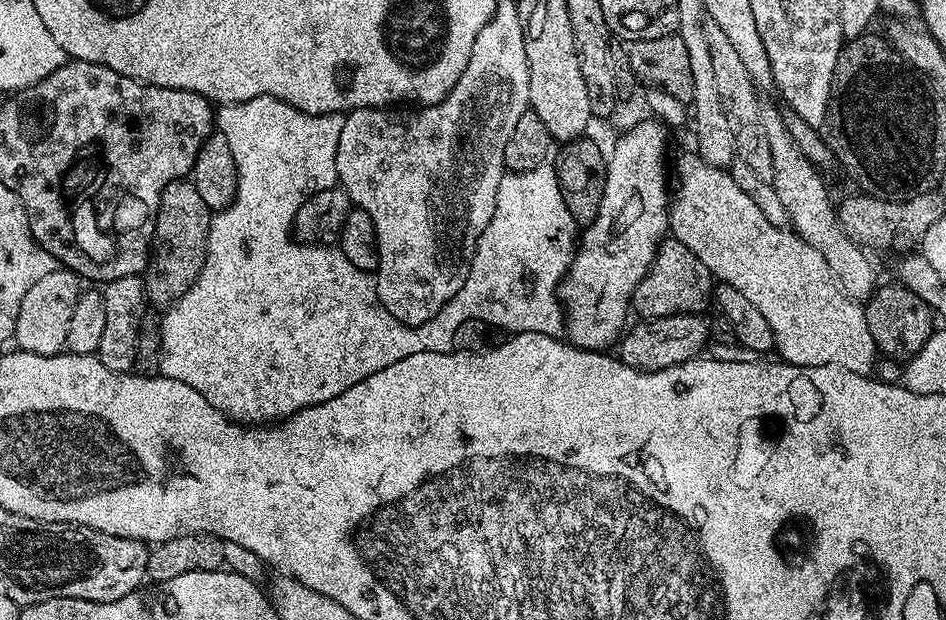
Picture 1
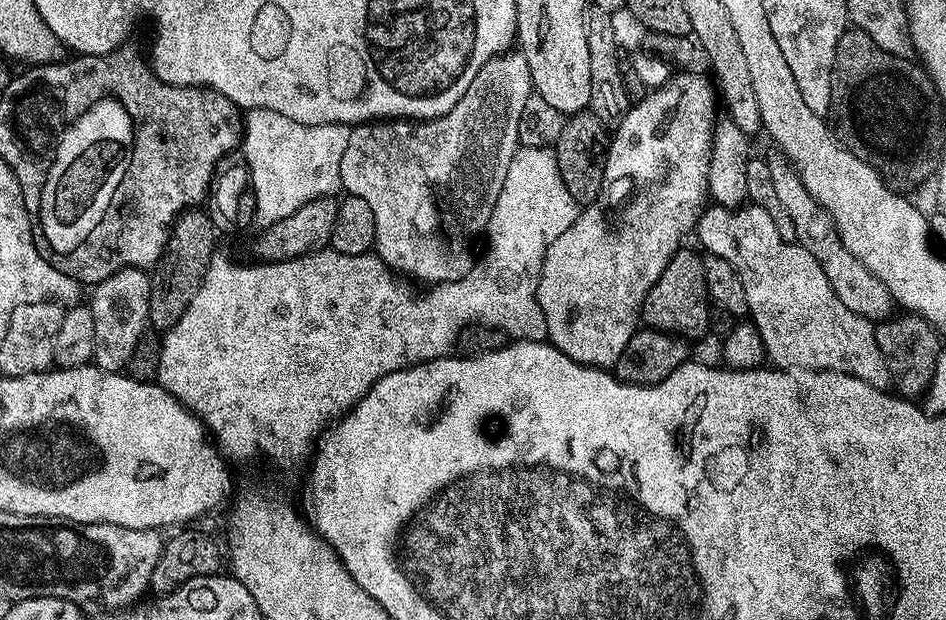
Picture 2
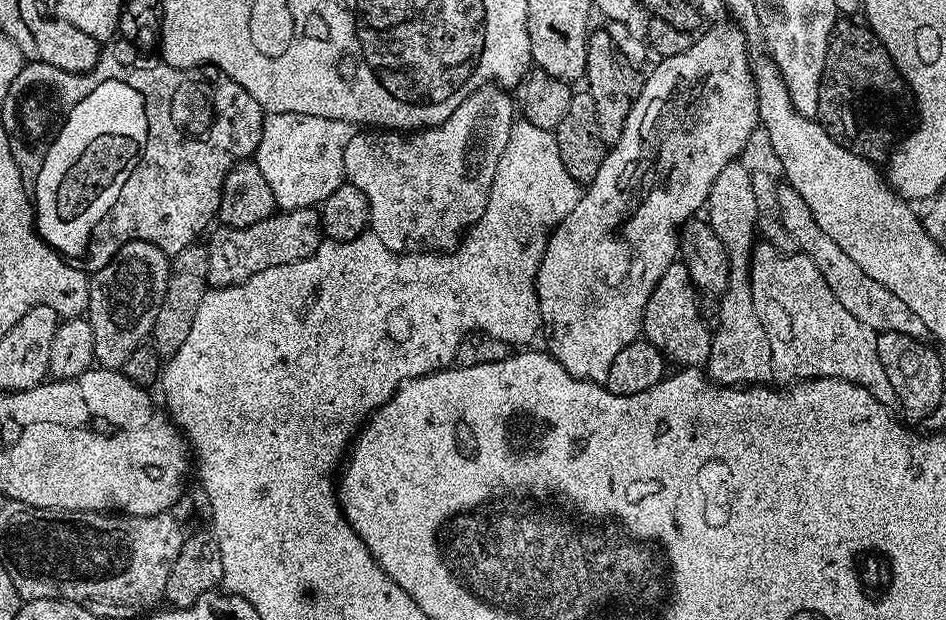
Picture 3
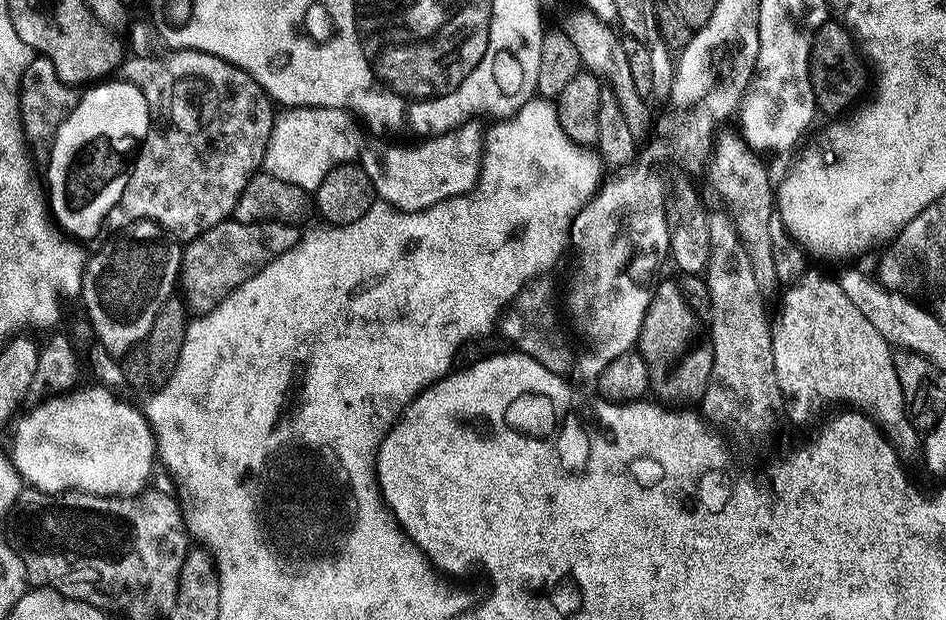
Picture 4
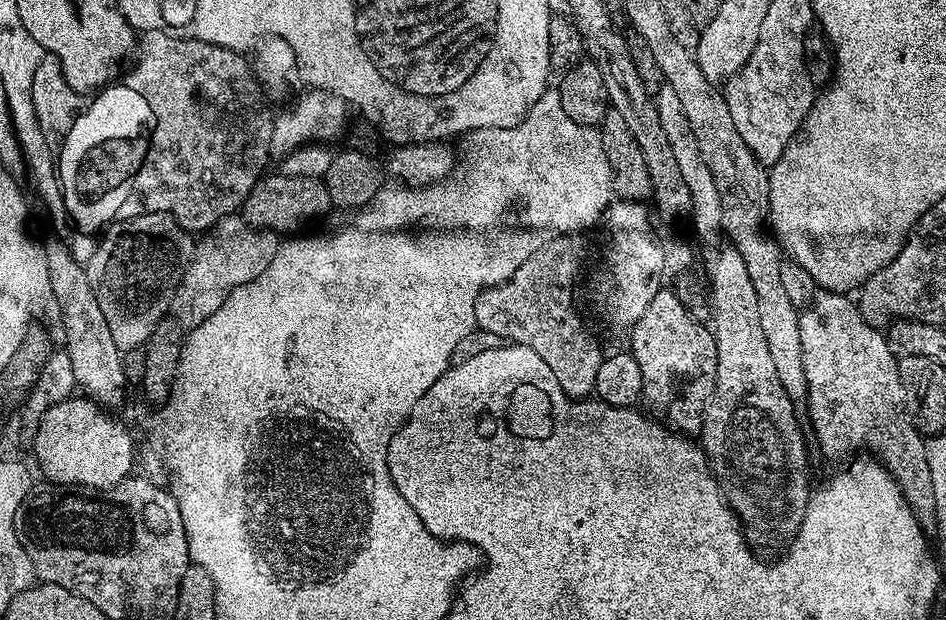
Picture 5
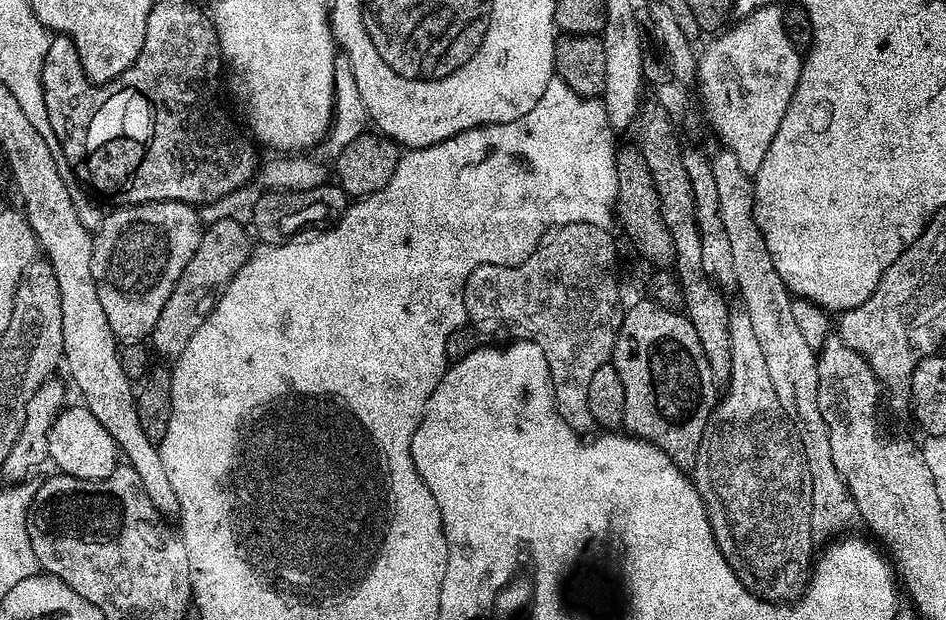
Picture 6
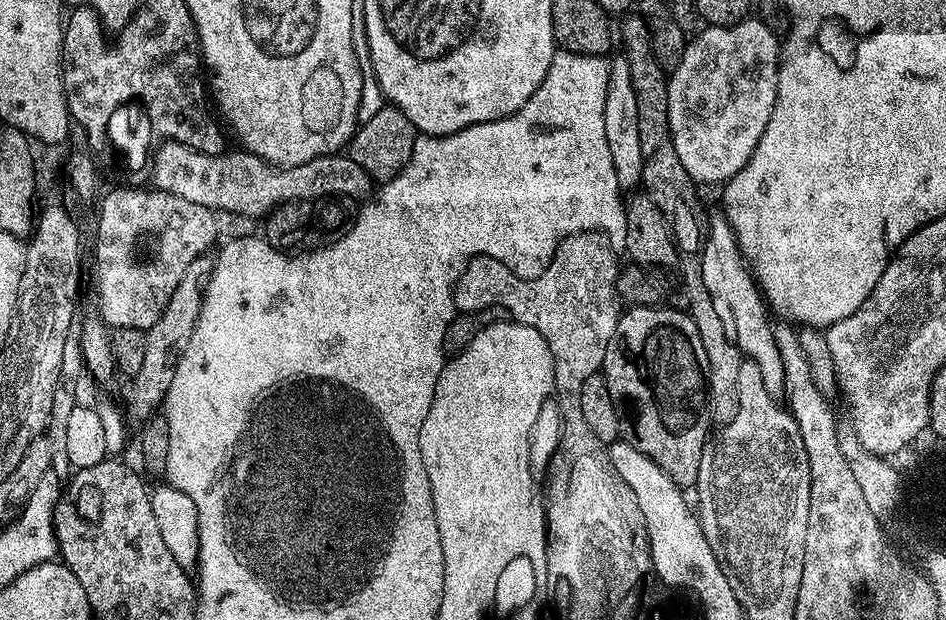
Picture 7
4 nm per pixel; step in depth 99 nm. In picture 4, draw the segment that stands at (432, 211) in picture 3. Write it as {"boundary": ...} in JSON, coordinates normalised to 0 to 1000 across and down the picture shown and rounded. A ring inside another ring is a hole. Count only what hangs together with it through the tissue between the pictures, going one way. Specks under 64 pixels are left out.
{"boundary":[[[506,198],[487,200],[465,219],[436,229],[440,232],[397,232],[379,247],[378,263],[407,331],[425,342],[445,342],[468,323],[494,316],[506,297],[514,213],[503,200]]]}

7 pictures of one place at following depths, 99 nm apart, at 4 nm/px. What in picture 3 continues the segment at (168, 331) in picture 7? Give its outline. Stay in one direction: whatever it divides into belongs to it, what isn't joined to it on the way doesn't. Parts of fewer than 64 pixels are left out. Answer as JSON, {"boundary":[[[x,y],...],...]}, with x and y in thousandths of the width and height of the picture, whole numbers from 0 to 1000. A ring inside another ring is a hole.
{"boundary":[[[333,334],[296,339],[277,358],[268,358],[268,365],[233,365],[229,369],[218,387],[220,455],[224,465],[242,465],[283,432],[328,416],[345,385],[338,344]]]}

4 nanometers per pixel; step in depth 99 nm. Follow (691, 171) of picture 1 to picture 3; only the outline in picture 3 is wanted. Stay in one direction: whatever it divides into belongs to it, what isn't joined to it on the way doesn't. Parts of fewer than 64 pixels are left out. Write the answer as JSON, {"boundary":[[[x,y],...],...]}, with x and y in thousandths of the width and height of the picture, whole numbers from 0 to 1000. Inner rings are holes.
{"boundary":[[[803,390],[795,402],[795,429],[793,434],[795,440],[795,479],[797,481],[797,500],[801,500],[801,513],[805,519],[805,526],[810,532],[810,545],[814,545],[814,571],[816,573],[816,606],[819,611],[829,615],[825,616],[845,616],[848,613],[862,613],[864,606],[876,606],[877,610],[890,610],[894,616],[903,616],[907,623],[911,623],[915,629],[920,629],[920,635],[924,635],[924,642],[928,642],[928,648],[943,655],[948,650],[947,635],[941,615],[937,610],[937,600],[932,594],[931,579],[928,574],[928,552],[926,550],[927,537],[916,529],[911,519],[907,519],[902,508],[897,505],[886,487],[882,477],[882,469],[877,468],[873,458],[867,432],[862,427],[860,421],[849,406],[842,403],[838,408],[823,406],[817,394],[811,390]]]}

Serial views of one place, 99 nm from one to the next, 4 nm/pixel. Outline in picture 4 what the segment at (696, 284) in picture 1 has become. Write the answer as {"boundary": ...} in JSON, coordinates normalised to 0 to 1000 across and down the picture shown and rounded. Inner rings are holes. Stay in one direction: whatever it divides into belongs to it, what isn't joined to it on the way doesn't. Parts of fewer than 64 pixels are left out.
{"boundary":[[[711,450],[696,458],[692,460],[689,485],[683,500],[674,550],[674,566],[685,592],[685,618],[695,647],[710,655],[718,653],[718,645],[739,647],[753,602],[752,553],[736,555],[738,518],[718,456]]]}

